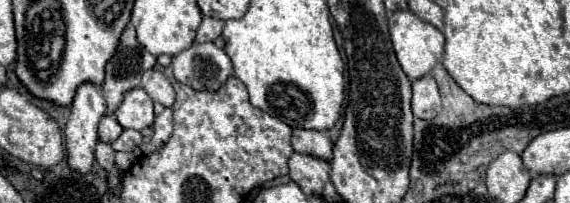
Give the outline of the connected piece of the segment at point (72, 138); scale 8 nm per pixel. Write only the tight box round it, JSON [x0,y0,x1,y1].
[64,83,106,173]

